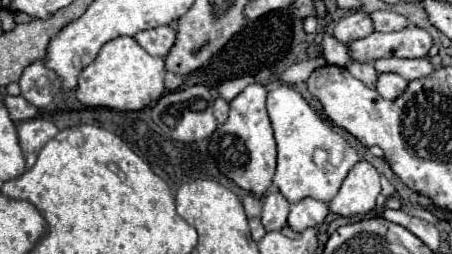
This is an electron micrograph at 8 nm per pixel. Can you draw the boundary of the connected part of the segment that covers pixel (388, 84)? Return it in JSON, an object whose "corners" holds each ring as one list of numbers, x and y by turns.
{"corners":[[378,74,376,90,386,100,394,100,398,94,402,94,402,90,406,90,406,86,408,86,408,82,398,74]]}

